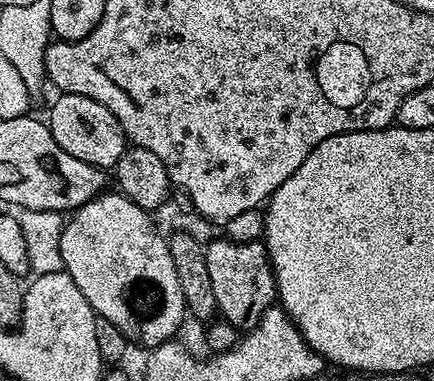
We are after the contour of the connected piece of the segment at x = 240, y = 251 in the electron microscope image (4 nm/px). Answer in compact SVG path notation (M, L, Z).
M221 238L205 247L206 267L210 273L210 283L214 289L214 302L223 323L234 326L247 334L256 328L268 308L277 303L276 276L268 261L268 251L263 243L238 244Z

